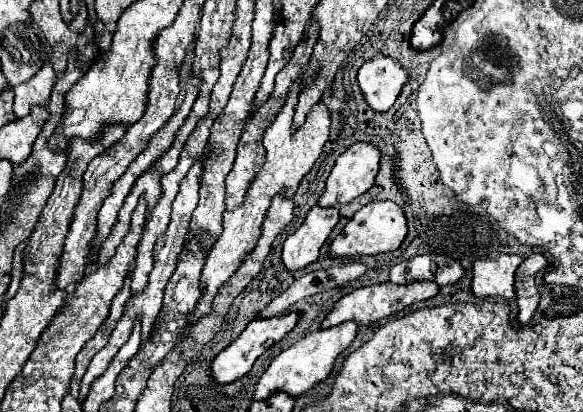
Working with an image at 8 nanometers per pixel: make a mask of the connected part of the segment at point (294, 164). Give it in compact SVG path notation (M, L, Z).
M302 79L294 81L294 85L290 85L290 97L286 97L280 113L276 115L274 123L266 129L264 137L262 137L262 145L266 149L264 155L264 165L258 171L258 177L254 177L254 181L250 183L250 189L246 191L246 201L232 211L224 211L224 231L218 237L218 241L212 245L204 271L202 271L202 285L204 285L204 295L196 305L196 311L190 317L190 323L194 323L198 317L208 315L210 307L212 307L212 299L214 293L218 293L218 285L226 283L232 273L242 265L242 261L246 259L246 255L254 249L258 237L260 237L260 227L264 221L264 215L270 207L272 197L280 191L286 189L288 197L292 197L298 189L300 179L314 167L316 159L320 157L324 143L328 141L328 133L330 133L330 109L324 101L320 101L318 105L312 107L312 111L306 117L306 123L302 127L294 127L294 109L296 109L296 101L302 89Z

